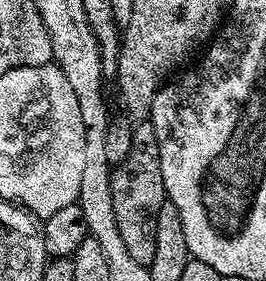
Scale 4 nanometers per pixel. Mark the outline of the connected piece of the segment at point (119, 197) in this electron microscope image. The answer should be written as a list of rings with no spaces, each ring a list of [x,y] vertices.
[[[140,122],[135,125],[130,154],[112,170],[112,197],[118,234],[122,234],[122,242],[126,242],[126,250],[130,250],[130,258],[134,258],[134,262],[139,264],[151,264],[154,258],[154,230],[158,210],[162,210],[166,202],[156,131],[151,123]]]

